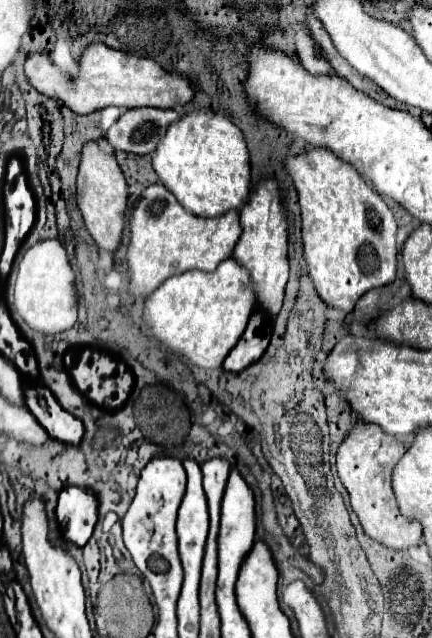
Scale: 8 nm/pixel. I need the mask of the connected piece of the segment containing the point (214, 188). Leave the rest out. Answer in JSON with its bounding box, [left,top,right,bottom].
[153,111,251,217]

